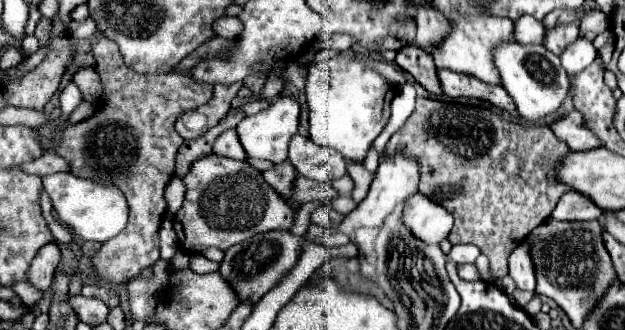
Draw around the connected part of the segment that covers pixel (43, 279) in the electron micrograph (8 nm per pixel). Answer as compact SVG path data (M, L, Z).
M48 242L44 244L36 258L32 260L32 266L28 270L28 282L32 282L36 288L46 290L50 288L52 280L54 280L54 272L58 270L62 262L62 250L56 242Z

